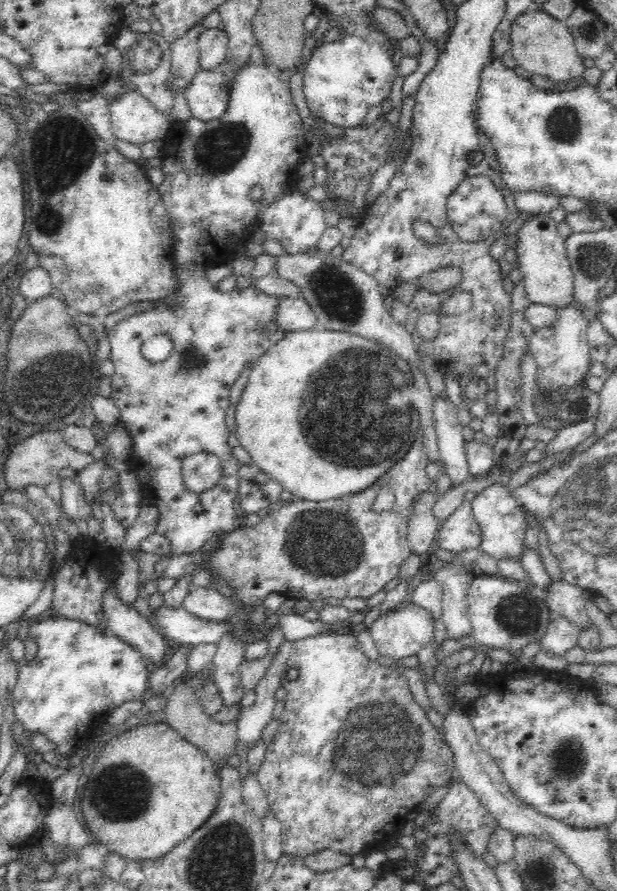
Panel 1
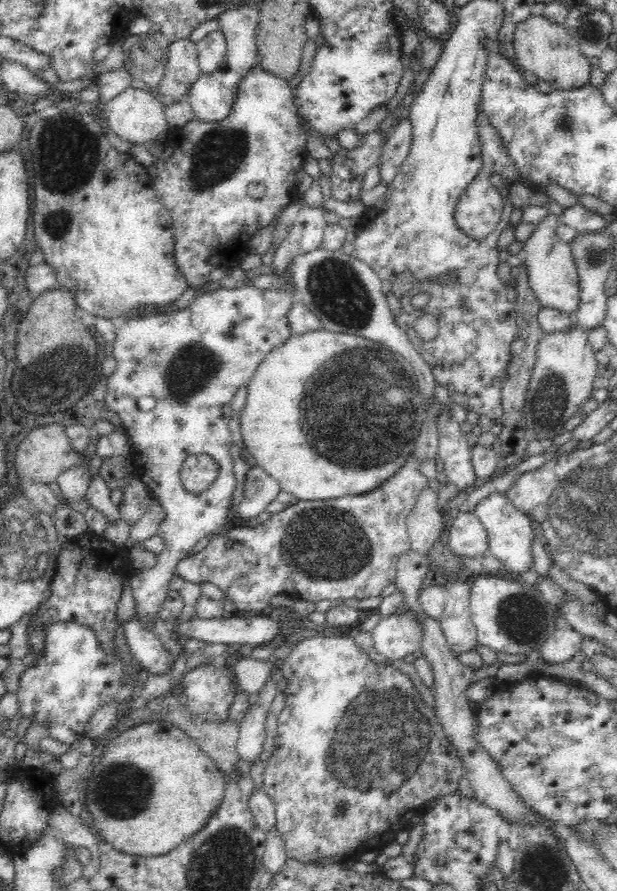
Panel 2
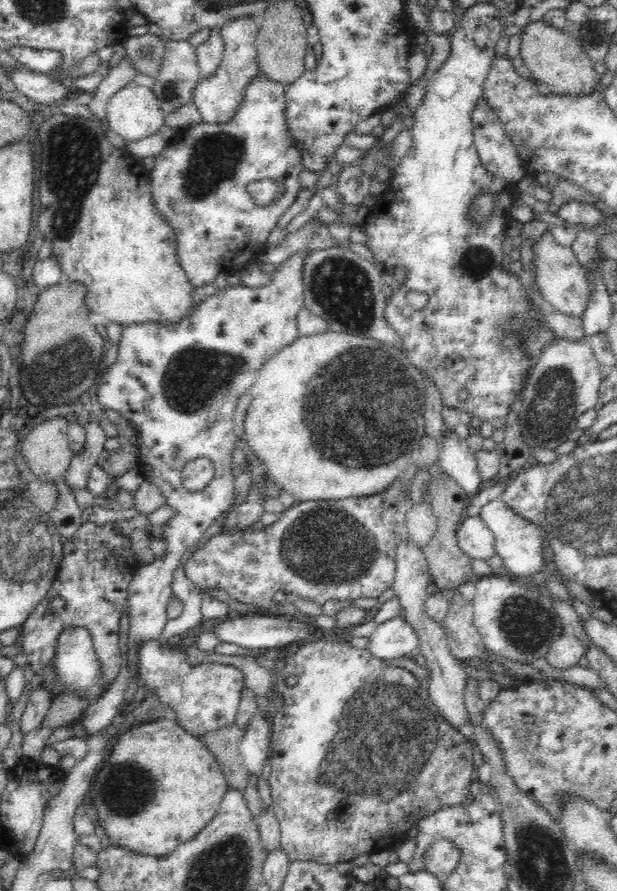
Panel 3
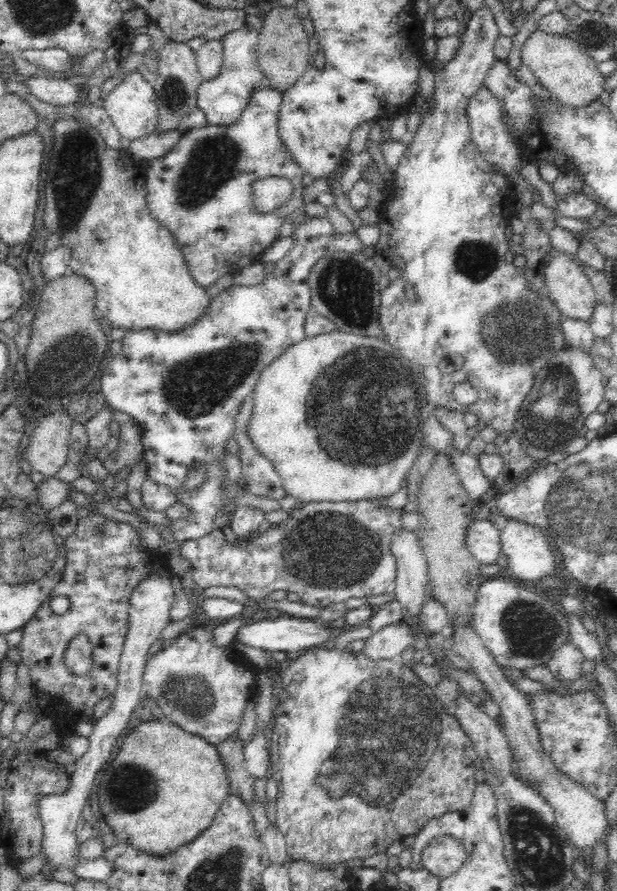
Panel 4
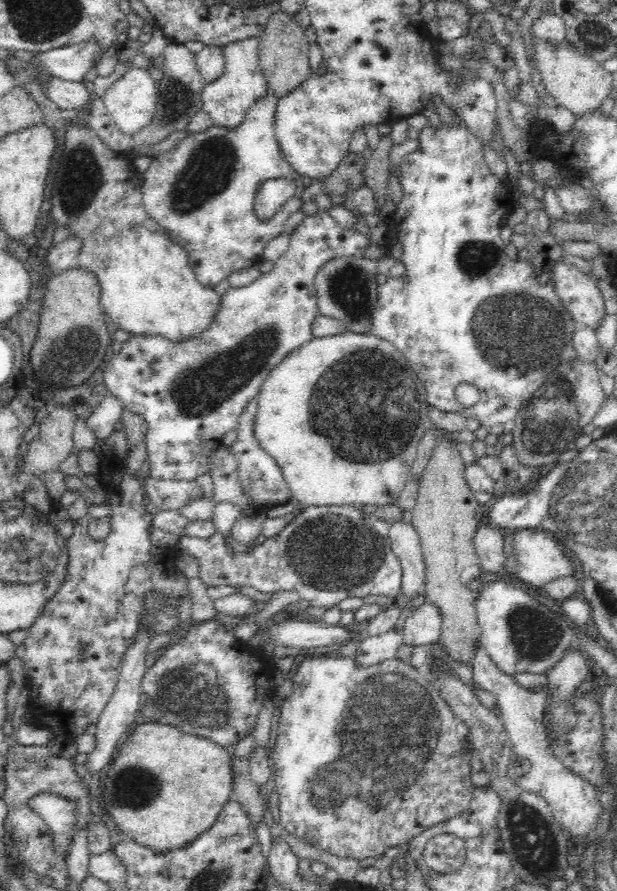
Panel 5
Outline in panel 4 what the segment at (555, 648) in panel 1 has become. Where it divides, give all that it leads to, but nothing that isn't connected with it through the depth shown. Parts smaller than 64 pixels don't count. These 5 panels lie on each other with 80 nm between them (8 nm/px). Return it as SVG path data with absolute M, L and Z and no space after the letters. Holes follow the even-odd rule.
M570 640L562 642L552 658L546 662L548 669L552 671L554 676L562 678L562 680L576 680L580 678L580 664L584 660L581 650Z

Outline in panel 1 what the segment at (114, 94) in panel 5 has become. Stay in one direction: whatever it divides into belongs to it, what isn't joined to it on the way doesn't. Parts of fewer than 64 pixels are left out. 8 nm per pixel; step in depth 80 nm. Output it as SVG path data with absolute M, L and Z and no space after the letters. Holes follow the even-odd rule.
M136 90L110 102L109 111L113 135L134 145L161 141L171 126L170 120Z

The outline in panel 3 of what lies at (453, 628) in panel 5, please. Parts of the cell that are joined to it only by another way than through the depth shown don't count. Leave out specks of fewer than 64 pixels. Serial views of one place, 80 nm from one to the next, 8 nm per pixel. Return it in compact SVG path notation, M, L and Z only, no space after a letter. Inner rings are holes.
M442 474L440 478L434 477L431 482L427 483L430 486L428 488L428 501L430 501L432 511L436 515L437 530L434 538L422 548L422 552L429 564L432 588L442 591L449 597L452 590L458 590L461 584L468 583L474 574L470 568L471 559L460 551L456 539L456 526L462 522L464 516L467 516L466 512L471 502L471 496L446 474Z

